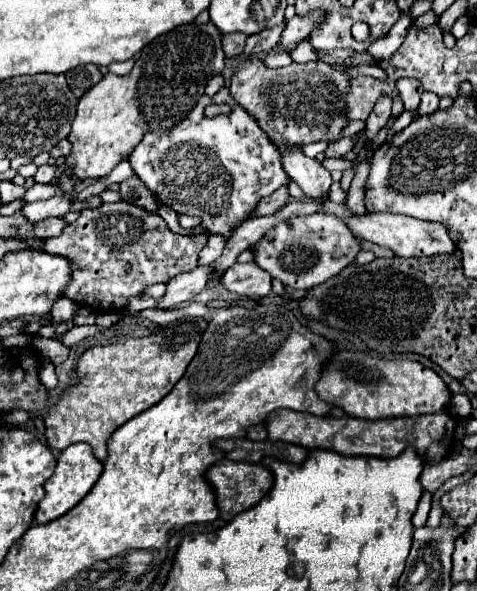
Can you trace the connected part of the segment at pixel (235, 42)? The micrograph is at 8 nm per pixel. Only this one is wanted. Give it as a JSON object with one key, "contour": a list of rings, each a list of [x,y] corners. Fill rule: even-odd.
{"contour":[[[241,33],[223,35],[223,53],[225,53],[225,57],[227,59],[239,57],[245,49],[245,39],[247,39],[247,35],[241,35]]]}

